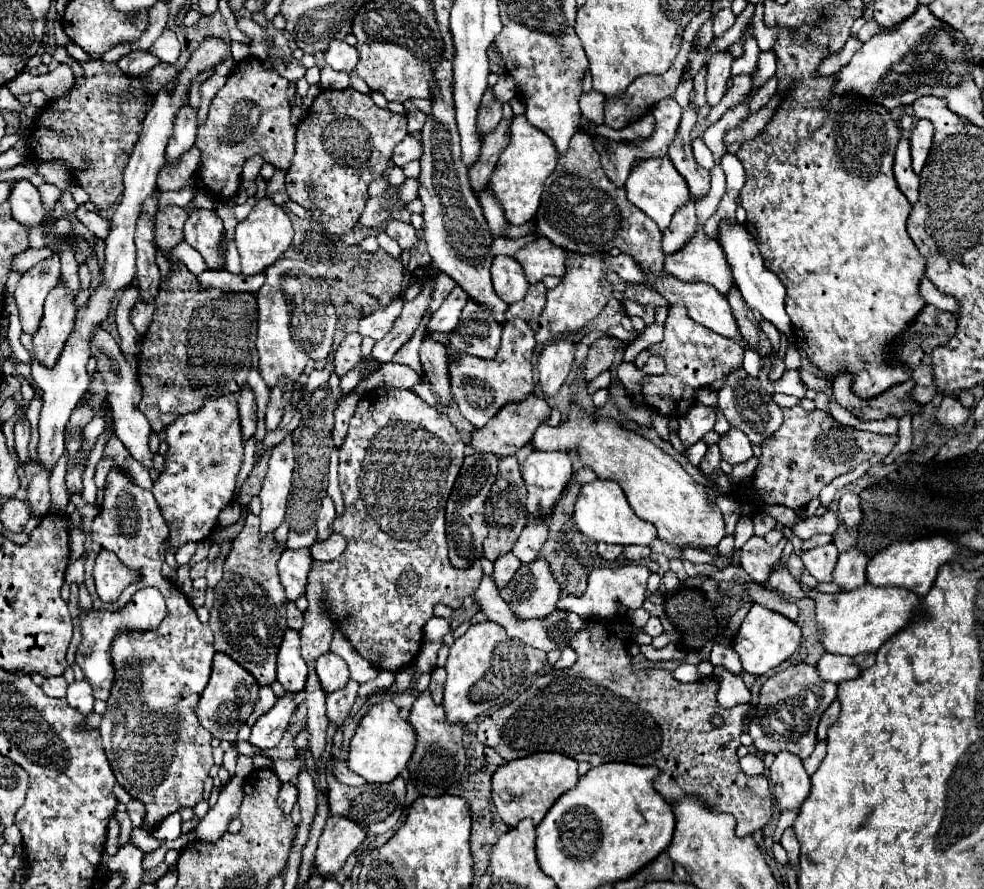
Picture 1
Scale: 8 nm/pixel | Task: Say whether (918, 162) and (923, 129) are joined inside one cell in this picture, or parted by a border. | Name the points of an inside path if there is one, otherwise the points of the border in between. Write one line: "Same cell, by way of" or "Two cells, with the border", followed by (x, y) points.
Same cell, by way of (917, 152)

